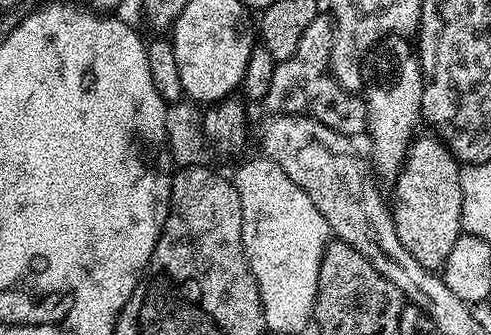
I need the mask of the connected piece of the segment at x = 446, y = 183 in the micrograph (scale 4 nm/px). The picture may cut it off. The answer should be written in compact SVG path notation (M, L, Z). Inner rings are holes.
M434 135L422 137L416 136L407 148L407 158L403 160L403 166L398 177L393 182L395 188L395 205L393 201L393 216L397 239L405 246L405 251L421 263L421 267L432 271L442 270L445 259L449 259L449 251L453 251L453 243L457 243L460 233L463 232L461 223L461 165L453 154L448 151L446 145Z

